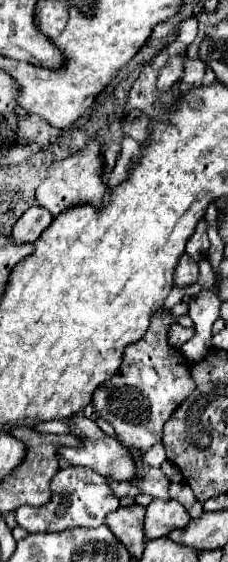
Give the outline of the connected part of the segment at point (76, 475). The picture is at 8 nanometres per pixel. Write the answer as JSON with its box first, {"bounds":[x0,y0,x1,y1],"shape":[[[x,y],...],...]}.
{"bounds":[17,467,119,533],"shape":[[[61,467],[57,475],[51,479],[53,501],[41,507],[19,507],[17,523],[29,533],[47,533],[47,531],[63,531],[69,527],[99,527],[105,523],[105,515],[119,507],[119,499],[113,495],[109,481],[97,475],[89,467]]]}

